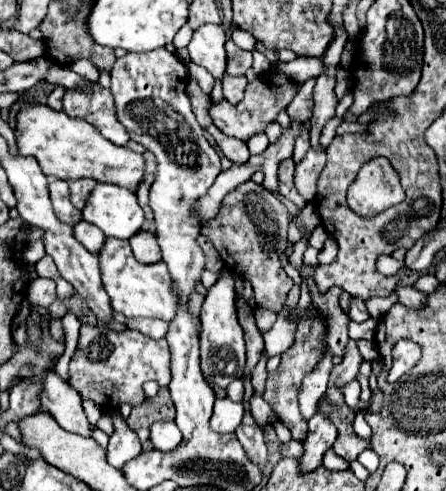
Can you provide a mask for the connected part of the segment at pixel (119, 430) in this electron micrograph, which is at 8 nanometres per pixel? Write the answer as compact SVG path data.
M119 412L111 414L115 420L115 432L109 438L109 446L107 446L107 462L113 468L123 466L127 460L135 458L141 452L141 442L137 438L137 434L121 420Z

